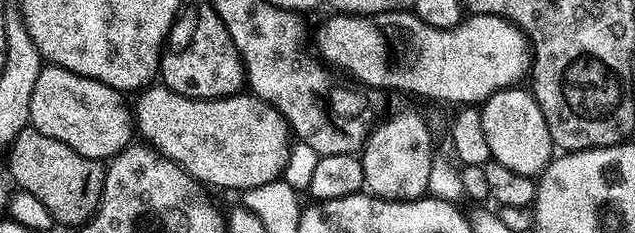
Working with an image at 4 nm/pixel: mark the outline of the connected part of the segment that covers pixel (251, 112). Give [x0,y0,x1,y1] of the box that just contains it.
[131,86,291,190]

